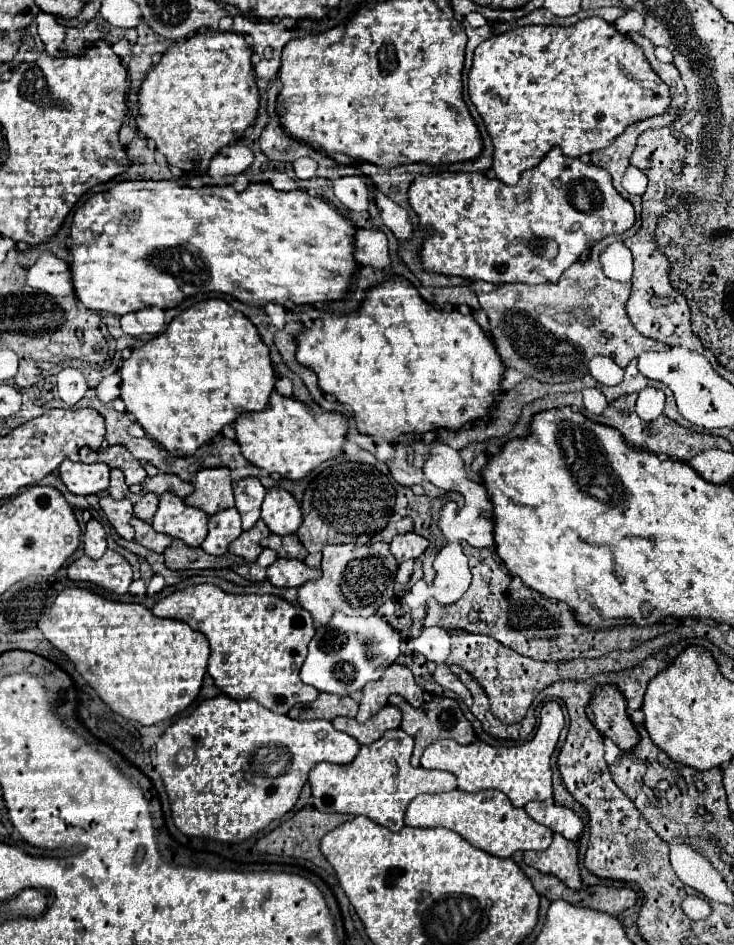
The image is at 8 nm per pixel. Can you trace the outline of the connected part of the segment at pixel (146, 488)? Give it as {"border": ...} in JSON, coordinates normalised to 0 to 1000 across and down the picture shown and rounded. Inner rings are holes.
{"border":[[[214,502],[208,506],[200,506],[192,512],[192,516],[195,516],[195,521],[208,521],[214,525],[219,525],[222,521],[236,521],[244,527],[255,527],[263,519],[263,512],[249,510],[249,508],[244,508],[244,504],[236,504],[236,502]]]}

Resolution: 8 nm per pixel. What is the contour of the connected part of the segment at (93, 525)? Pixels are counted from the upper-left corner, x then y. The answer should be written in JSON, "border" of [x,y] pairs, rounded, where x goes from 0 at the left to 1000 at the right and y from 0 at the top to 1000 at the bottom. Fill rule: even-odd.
{"border":[[[121,550],[113,567],[113,582],[121,590],[132,593],[143,586],[146,582],[146,571],[143,571],[143,561],[132,550]]]}

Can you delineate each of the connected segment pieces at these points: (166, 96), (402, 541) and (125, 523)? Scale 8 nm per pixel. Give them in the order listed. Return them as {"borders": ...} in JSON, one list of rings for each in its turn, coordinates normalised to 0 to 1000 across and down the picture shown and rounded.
{"borders":[[[[277,34],[263,40],[238,44],[219,61],[217,68],[200,78],[189,97],[189,123],[187,135],[211,150],[214,159],[233,176],[249,182],[263,182],[274,176],[274,184],[282,184],[287,167],[315,148],[328,148],[331,140],[347,129],[353,114],[353,95],[345,83],[342,68],[345,53],[334,47],[331,36],[320,34]]],[[[557,563],[557,565],[535,569],[533,586],[538,588],[541,597],[549,597],[552,593],[571,590],[582,582],[582,578],[584,578],[584,574],[576,567],[565,565],[565,563]]],[[[138,525],[138,538],[159,565],[170,571],[181,571],[181,559],[176,554],[181,546],[181,533],[176,529],[154,529],[151,525]]]]}

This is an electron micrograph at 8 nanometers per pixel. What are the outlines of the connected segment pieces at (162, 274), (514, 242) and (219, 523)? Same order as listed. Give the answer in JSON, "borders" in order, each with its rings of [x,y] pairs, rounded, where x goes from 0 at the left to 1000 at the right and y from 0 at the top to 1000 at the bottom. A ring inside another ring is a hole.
{"borders":[[[[203,190],[203,193],[162,193],[157,199],[149,203],[127,205],[99,229],[97,237],[97,290],[99,290],[99,301],[102,301],[102,311],[105,315],[116,322],[121,328],[132,330],[151,330],[159,334],[187,330],[200,324],[214,324],[214,326],[238,326],[244,324],[252,315],[268,313],[268,311],[312,311],[326,320],[347,324],[361,324],[364,320],[377,320],[392,325],[405,322],[435,322],[435,320],[451,320],[451,317],[467,317],[470,311],[475,309],[478,296],[489,286],[489,279],[484,277],[481,260],[484,260],[484,237],[465,229],[456,220],[451,220],[440,210],[421,207],[418,203],[399,201],[399,203],[380,203],[369,195],[339,195],[337,201],[323,203],[317,197],[277,197],[277,199],[257,199],[257,197],[241,197],[238,193],[230,190]]],[[[753,157],[734,176],[718,180],[707,195],[702,197],[691,197],[683,190],[669,190],[661,184],[653,182],[598,182],[590,186],[568,186],[565,193],[557,199],[557,214],[563,218],[563,222],[571,229],[571,235],[576,241],[590,241],[593,248],[584,248],[576,256],[576,265],[574,265],[574,275],[576,275],[576,284],[582,288],[598,288],[606,292],[628,292],[628,294],[644,294],[644,296],[658,296],[658,298],[669,298],[669,301],[699,301],[699,298],[710,298],[710,301],[743,301],[743,298],[762,298],[764,290],[783,279],[794,267],[805,265],[805,260],[811,256],[816,256],[819,252],[830,250],[830,248],[846,248],[851,243],[857,243],[865,237],[865,222],[860,218],[857,212],[851,212],[832,195],[832,186],[827,184],[827,180],[808,176],[808,174],[797,174],[789,167],[770,167],[764,163],[762,157]]],[[[309,538],[301,540],[290,546],[285,546],[285,565],[279,569],[279,574],[274,576],[274,580],[282,586],[290,588],[304,588],[309,586],[312,576],[331,563],[328,559],[328,546],[320,538]]]]}

